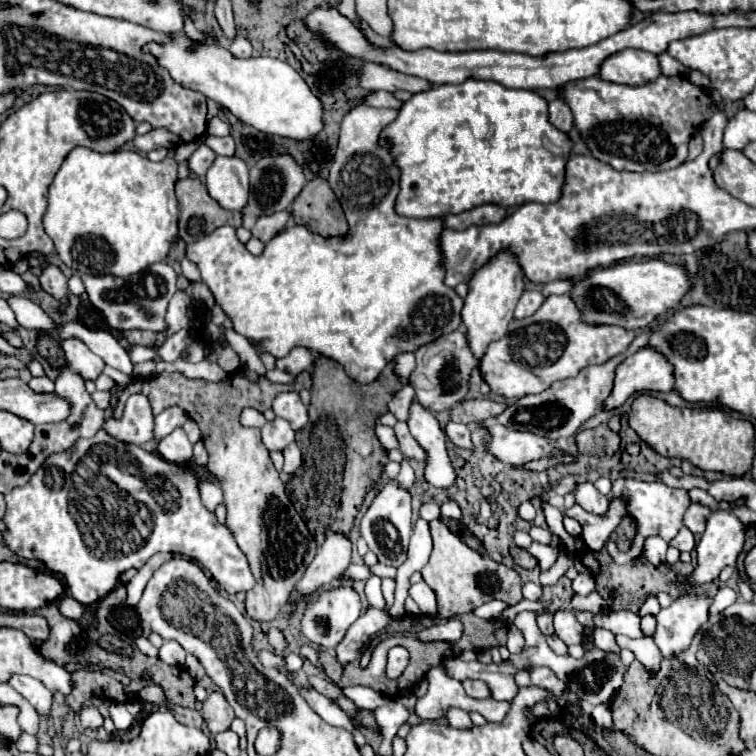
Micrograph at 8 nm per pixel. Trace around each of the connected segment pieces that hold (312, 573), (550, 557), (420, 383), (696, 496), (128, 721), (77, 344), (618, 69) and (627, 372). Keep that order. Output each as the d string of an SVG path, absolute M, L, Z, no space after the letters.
M331 532L321 544L317 556L309 564L303 578L297 582L297 598L313 594L323 584L329 584L351 564L351 540L343 532Z
M533 542L527 550L539 560L541 570L551 568L557 562L557 556L559 556L559 548L551 546L551 544L541 544L541 542Z
M455 330L449 332L447 336L439 336L439 340L433 340L431 344L423 344L423 348L417 348L417 366L411 372L409 380L415 388L417 400L433 410L451 410L453 406L461 404L471 388L471 372L479 368L479 360L473 356L469 344L467 344L467 334L465 330Z
M691 488L689 490L689 498L693 502L701 502L701 504L705 504L709 508L717 508L717 500L707 490L703 490L703 488Z
M113 702L111 706L109 706L109 716L111 716L111 720L115 722L115 728L117 730L127 730L131 724L133 724L133 716L129 714L129 710L125 708L125 704L117 704L117 702Z
M75 338L61 340L61 348L65 352L69 366L77 370L85 380L95 380L101 374L105 362L99 356L95 356L87 348L87 344L83 344L83 340L75 340Z
M625 48L623 52L609 56L601 64L599 76L615 84L641 86L645 82L655 82L661 76L661 66L655 54L635 48Z
M643 348L625 358L617 368L613 392L603 406L613 410L635 392L671 392L673 386L675 372L671 364L667 364L667 358L661 352L655 352L655 348Z

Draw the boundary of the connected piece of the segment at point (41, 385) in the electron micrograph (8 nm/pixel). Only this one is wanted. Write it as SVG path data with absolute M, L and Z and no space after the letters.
M47 376L31 378L29 386L31 386L35 392L53 392L53 380L51 380L51 378L47 378Z

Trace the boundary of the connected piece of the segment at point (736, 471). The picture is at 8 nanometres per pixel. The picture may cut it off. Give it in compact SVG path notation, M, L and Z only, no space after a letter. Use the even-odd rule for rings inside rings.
M639 394L631 404L629 424L655 452L671 458L685 458L701 470L743 476L751 468L755 456L753 424L745 418L735 418L723 408L677 408L651 394Z

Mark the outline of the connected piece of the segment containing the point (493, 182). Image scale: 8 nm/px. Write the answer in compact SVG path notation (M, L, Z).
M467 78L461 84L437 84L429 90L423 90L423 92L415 94L411 100L407 100L401 106L397 120L383 130L381 140L385 140L385 138L391 138L391 142L393 142L391 154L395 158L397 166L401 168L401 192L397 196L395 210L397 210L397 214L407 216L407 218L443 218L447 214L459 214L459 212L469 210L471 206L481 206L481 204L499 204L503 208L521 206L525 202L553 204L563 194L565 164L567 164L567 160L571 156L571 150L573 150L573 140L569 138L569 134L559 132L559 128L555 128L551 124L549 112L547 112L547 100L543 96L539 96L533 90L513 90L513 88L505 88L499 82L477 80L477 78Z

